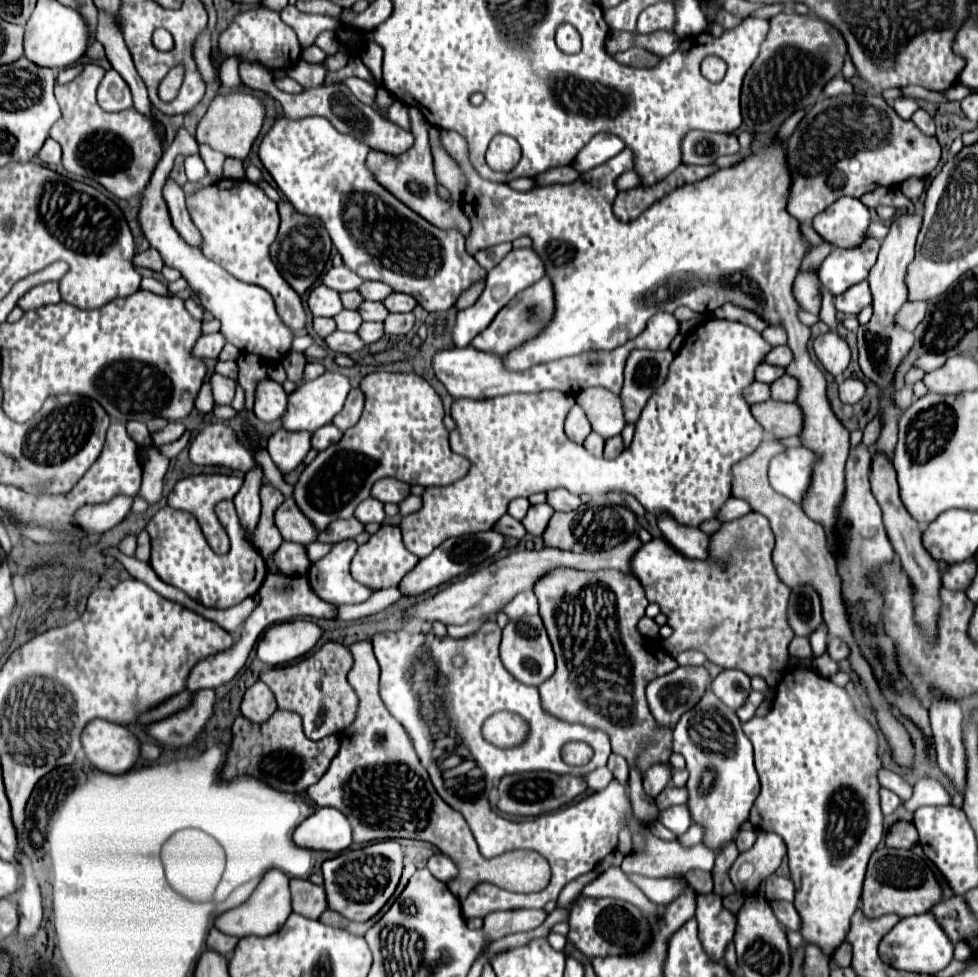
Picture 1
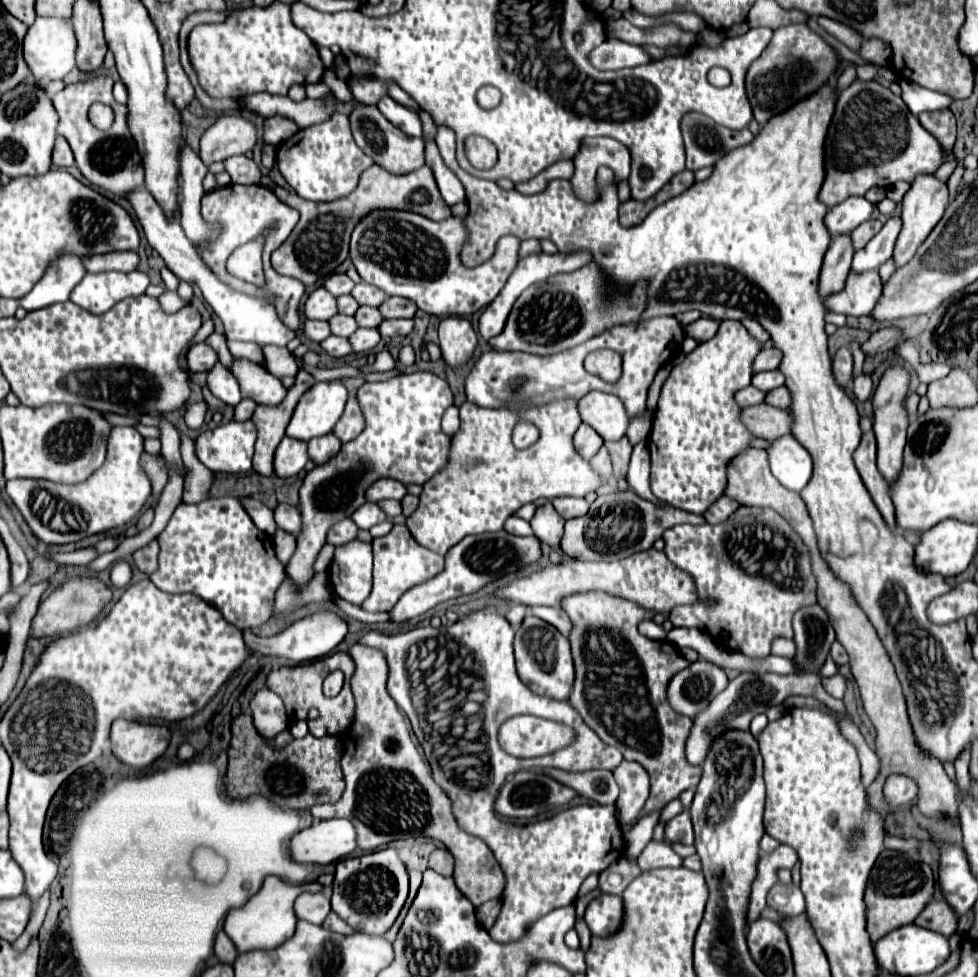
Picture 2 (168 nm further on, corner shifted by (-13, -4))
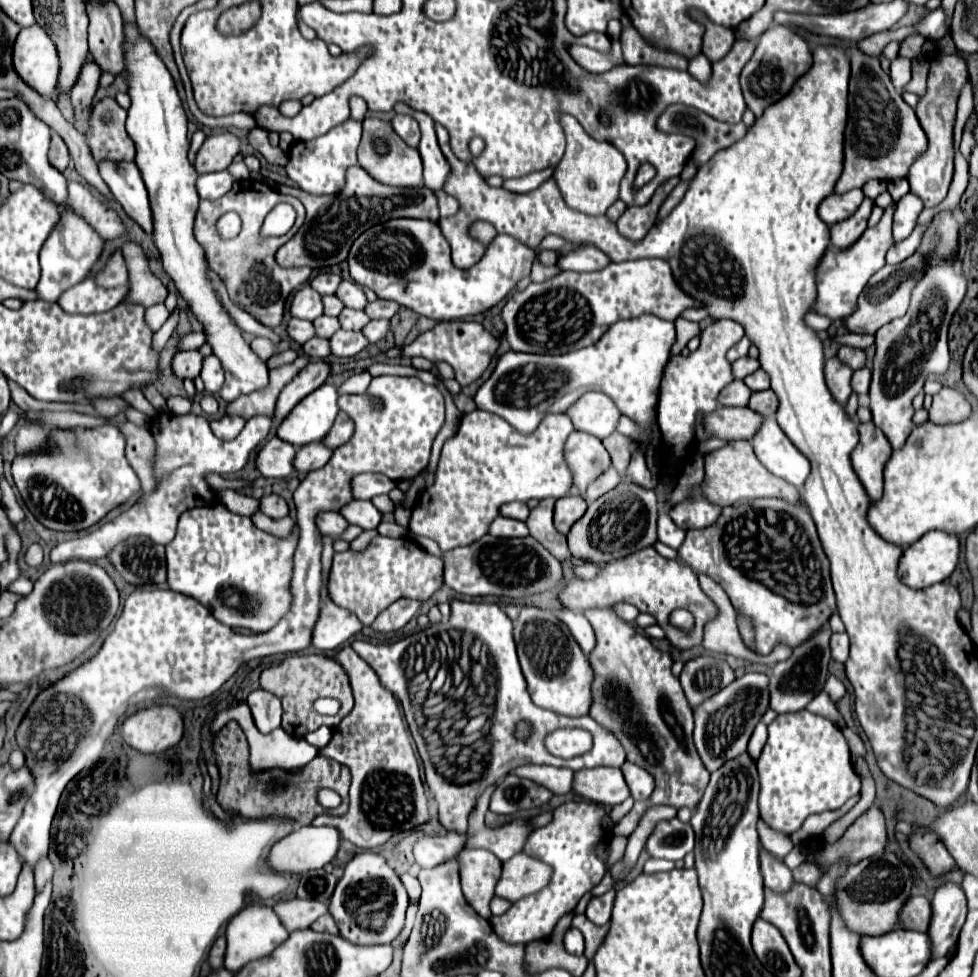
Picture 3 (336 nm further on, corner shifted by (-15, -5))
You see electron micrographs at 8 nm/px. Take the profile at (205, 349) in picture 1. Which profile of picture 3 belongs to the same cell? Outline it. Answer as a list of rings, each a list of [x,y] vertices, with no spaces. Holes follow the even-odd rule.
[[[180,351],[172,361],[172,369],[182,379],[186,377],[194,379],[200,375],[202,361],[204,361],[204,355],[200,351]]]

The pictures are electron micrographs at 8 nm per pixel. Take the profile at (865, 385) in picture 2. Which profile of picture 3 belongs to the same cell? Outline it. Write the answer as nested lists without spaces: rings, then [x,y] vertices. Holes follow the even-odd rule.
[[[864,367],[860,371],[854,371],[854,377],[852,377],[852,389],[858,393],[858,395],[866,395],[868,389],[870,389],[870,371]]]

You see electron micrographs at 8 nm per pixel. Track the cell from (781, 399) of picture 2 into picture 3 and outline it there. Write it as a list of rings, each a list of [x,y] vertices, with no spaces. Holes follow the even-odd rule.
[[[766,389],[766,391],[758,391],[750,397],[750,403],[748,407],[752,407],[756,413],[768,417],[768,415],[774,415],[778,411],[778,397],[772,389]]]

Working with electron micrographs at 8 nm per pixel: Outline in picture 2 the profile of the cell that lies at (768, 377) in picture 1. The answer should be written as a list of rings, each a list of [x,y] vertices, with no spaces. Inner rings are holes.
[[[774,370],[774,372],[758,372],[758,374],[752,376],[752,384],[754,384],[758,390],[768,392],[768,390],[772,390],[772,388],[782,386],[782,384],[784,384],[784,376],[782,376],[778,370]]]

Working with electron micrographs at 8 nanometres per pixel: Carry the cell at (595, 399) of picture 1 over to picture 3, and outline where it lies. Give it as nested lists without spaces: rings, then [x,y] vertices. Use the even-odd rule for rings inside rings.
[[[598,391],[584,393],[566,413],[578,431],[590,433],[598,439],[606,439],[608,435],[612,435],[622,417],[612,399]]]

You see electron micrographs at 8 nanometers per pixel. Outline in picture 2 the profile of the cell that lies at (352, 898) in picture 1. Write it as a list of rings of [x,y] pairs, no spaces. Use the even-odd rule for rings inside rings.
[[[384,848],[336,864],[332,910],[356,932],[382,936],[396,922],[408,898],[408,872],[394,848]]]

